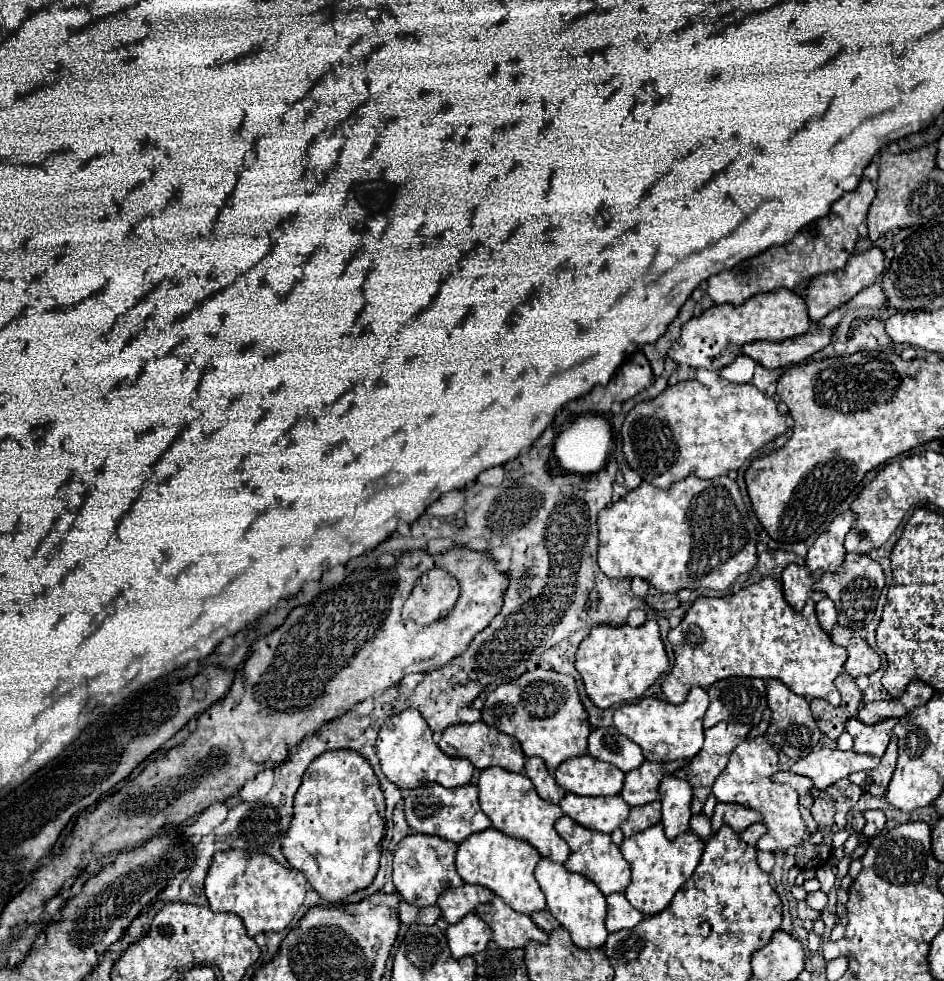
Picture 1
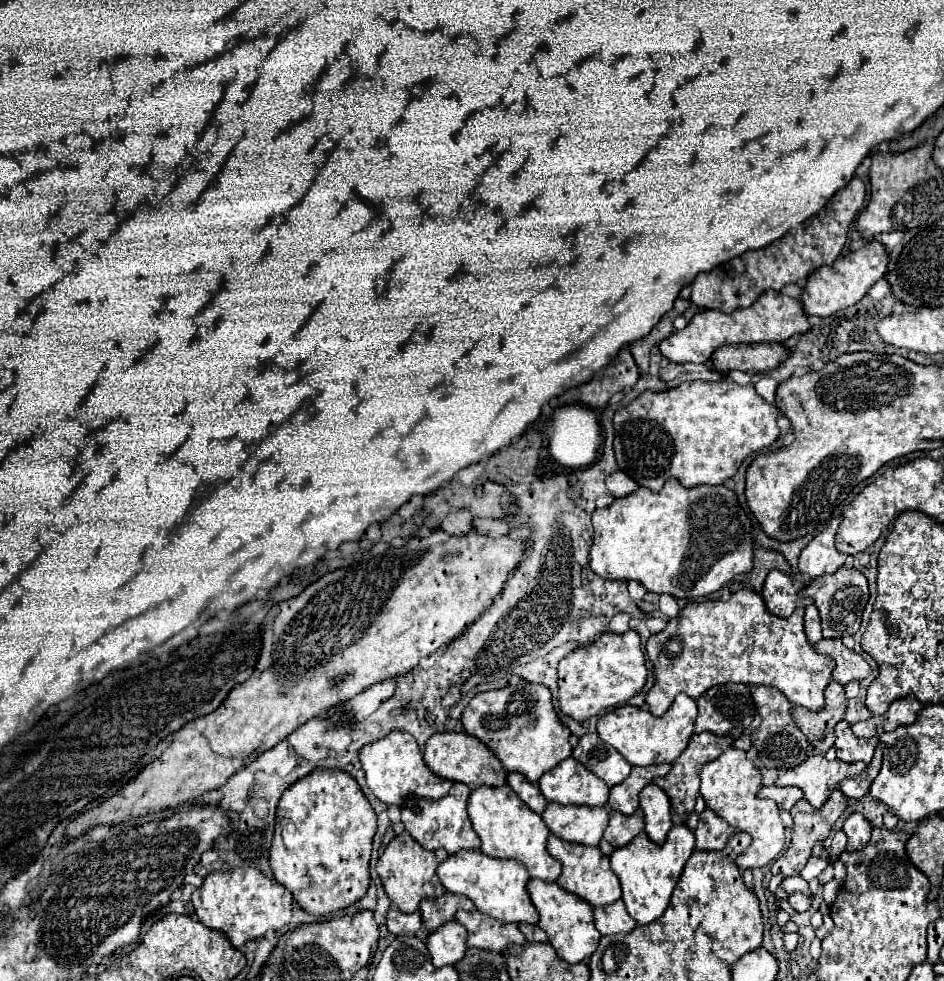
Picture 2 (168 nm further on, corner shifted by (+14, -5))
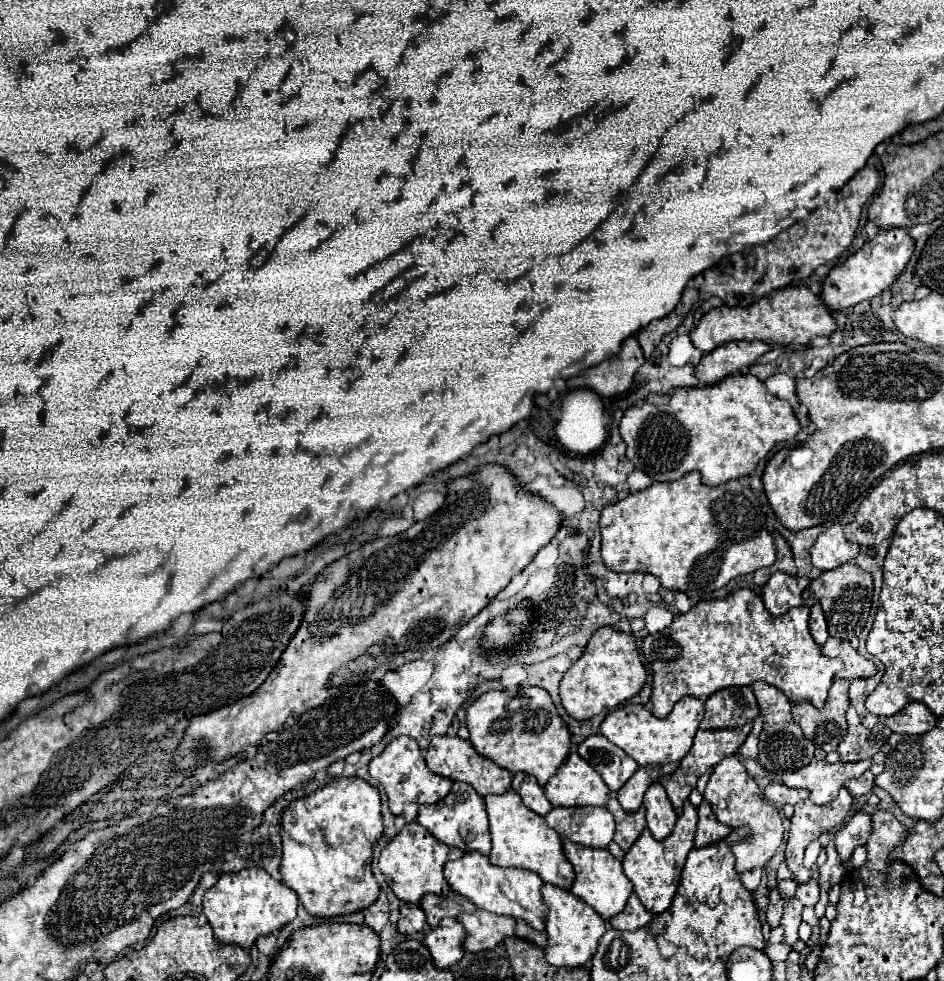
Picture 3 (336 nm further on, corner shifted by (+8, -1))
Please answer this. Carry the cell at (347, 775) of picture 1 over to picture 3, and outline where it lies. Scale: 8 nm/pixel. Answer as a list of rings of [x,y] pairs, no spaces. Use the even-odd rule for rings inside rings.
[[[338,777],[314,793],[292,801],[280,823],[282,881],[294,889],[314,917],[336,917],[366,909],[378,899],[380,885],[370,871],[372,847],[382,837],[380,795],[360,777]]]

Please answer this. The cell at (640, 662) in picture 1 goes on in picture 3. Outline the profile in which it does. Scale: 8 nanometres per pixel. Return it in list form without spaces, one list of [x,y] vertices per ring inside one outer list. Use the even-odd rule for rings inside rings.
[[[600,627],[588,641],[582,657],[572,663],[560,681],[562,707],[574,719],[592,719],[594,715],[606,709],[614,709],[622,701],[638,695],[646,683],[646,677],[648,671],[640,659],[636,637],[614,627]]]

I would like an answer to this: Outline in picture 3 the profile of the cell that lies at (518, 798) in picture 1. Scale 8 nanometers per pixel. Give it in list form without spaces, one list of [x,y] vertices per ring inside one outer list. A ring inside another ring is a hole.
[[[508,789],[502,795],[490,795],[484,797],[488,821],[490,821],[490,837],[492,837],[492,851],[490,861],[500,867],[522,867],[528,871],[534,871],[542,877],[544,883],[552,883],[556,887],[570,889],[574,881],[574,867],[566,859],[562,851],[562,839],[560,835],[546,825],[542,815],[536,815],[534,811],[528,811],[524,807],[520,795],[516,791]]]

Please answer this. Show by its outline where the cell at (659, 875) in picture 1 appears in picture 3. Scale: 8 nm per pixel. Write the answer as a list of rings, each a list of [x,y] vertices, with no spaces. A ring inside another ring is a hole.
[[[686,801],[684,803],[684,813],[678,817],[676,827],[668,835],[668,839],[656,841],[652,837],[652,833],[648,829],[644,829],[640,833],[640,837],[636,839],[636,843],[630,847],[630,851],[626,851],[626,855],[622,859],[624,873],[632,881],[634,893],[638,895],[642,905],[652,915],[660,915],[662,911],[666,911],[666,907],[670,907],[670,903],[674,899],[674,893],[676,893],[676,887],[680,883],[680,873],[682,873],[682,867],[684,867],[684,861],[686,861],[686,855],[694,847],[696,827],[698,827],[698,811],[692,807],[690,801]]]

